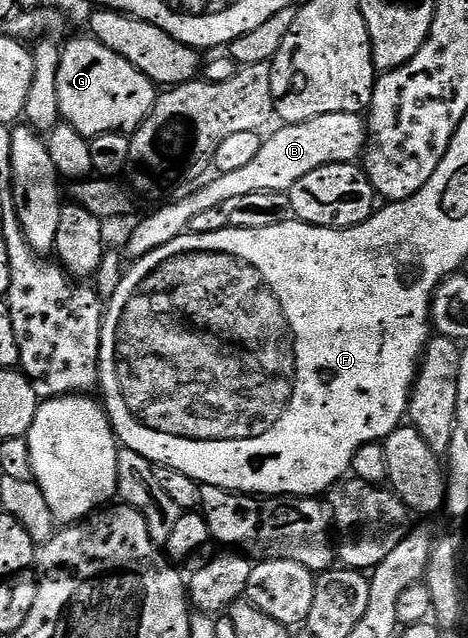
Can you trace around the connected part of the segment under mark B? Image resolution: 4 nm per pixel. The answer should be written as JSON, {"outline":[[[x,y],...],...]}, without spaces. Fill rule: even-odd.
{"outline":[[[327,113],[323,117],[315,117],[306,123],[290,123],[288,125],[278,126],[278,131],[270,139],[266,138],[262,142],[259,153],[248,165],[242,165],[240,169],[234,169],[232,173],[220,173],[210,183],[202,182],[198,191],[193,191],[190,195],[182,197],[178,203],[169,203],[166,207],[161,207],[158,211],[153,211],[133,232],[129,235],[129,244],[123,248],[124,254],[130,255],[130,260],[141,259],[147,253],[167,245],[167,241],[175,241],[180,235],[189,231],[191,221],[199,213],[207,209],[221,208],[227,201],[232,201],[235,197],[244,197],[247,193],[267,193],[268,191],[289,192],[291,185],[299,181],[299,177],[307,177],[311,169],[319,169],[323,165],[332,163],[352,163],[362,158],[365,141],[367,138],[367,123],[360,114],[351,113]]]}

